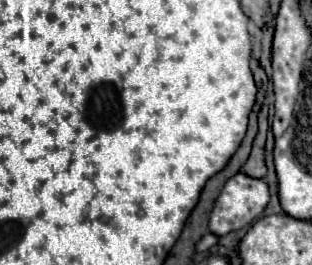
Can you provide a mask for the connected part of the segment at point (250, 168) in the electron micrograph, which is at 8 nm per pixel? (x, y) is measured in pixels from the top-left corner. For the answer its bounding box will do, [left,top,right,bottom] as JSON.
[243,143,267,179]

